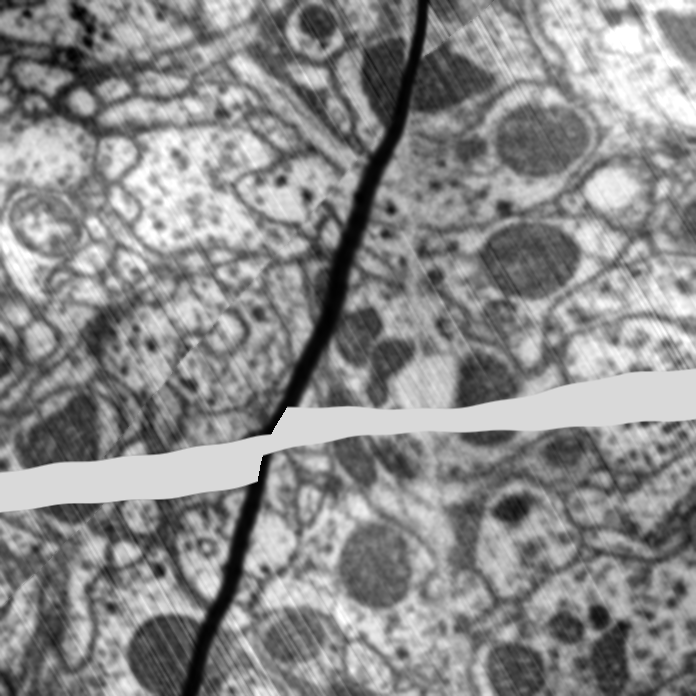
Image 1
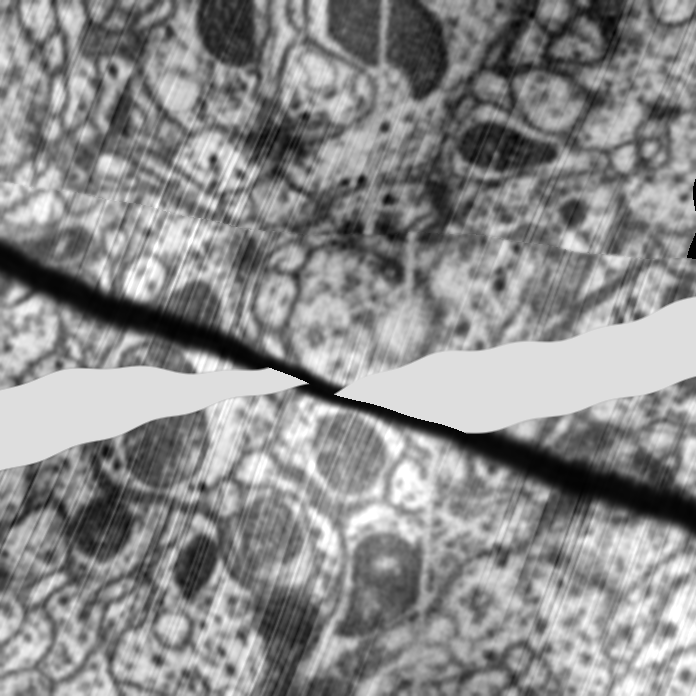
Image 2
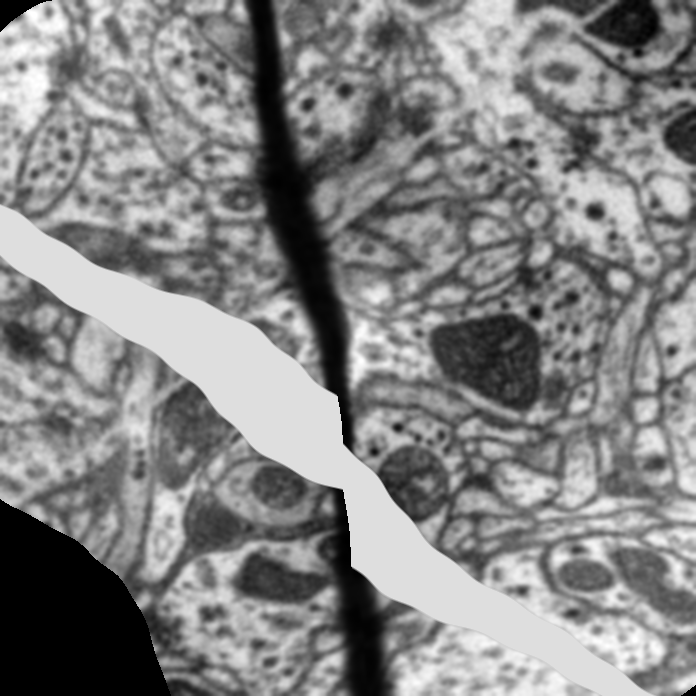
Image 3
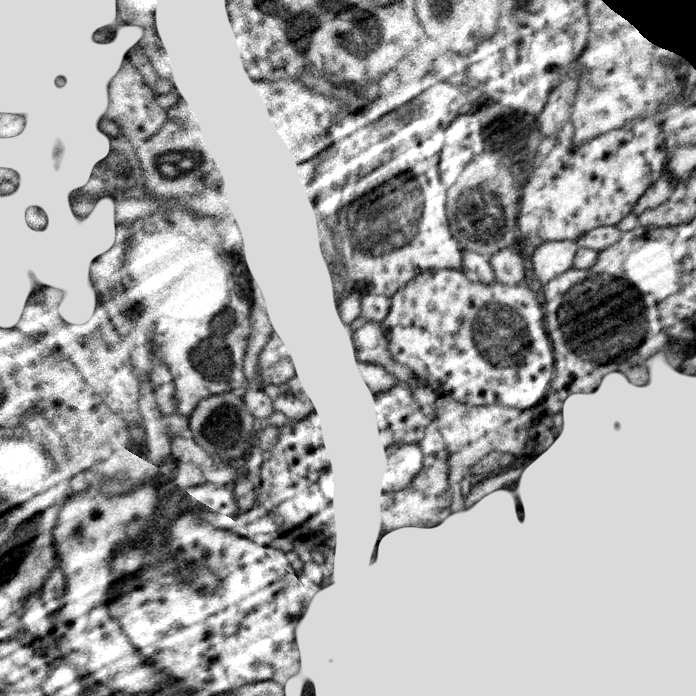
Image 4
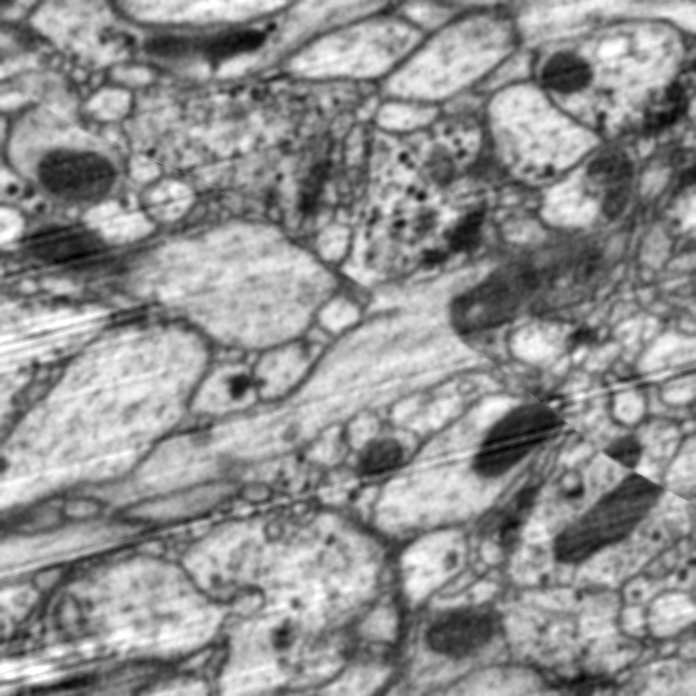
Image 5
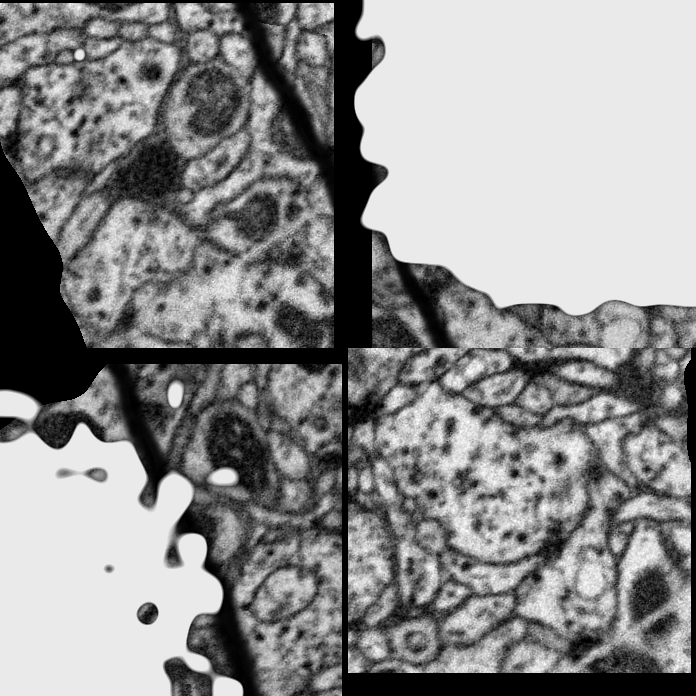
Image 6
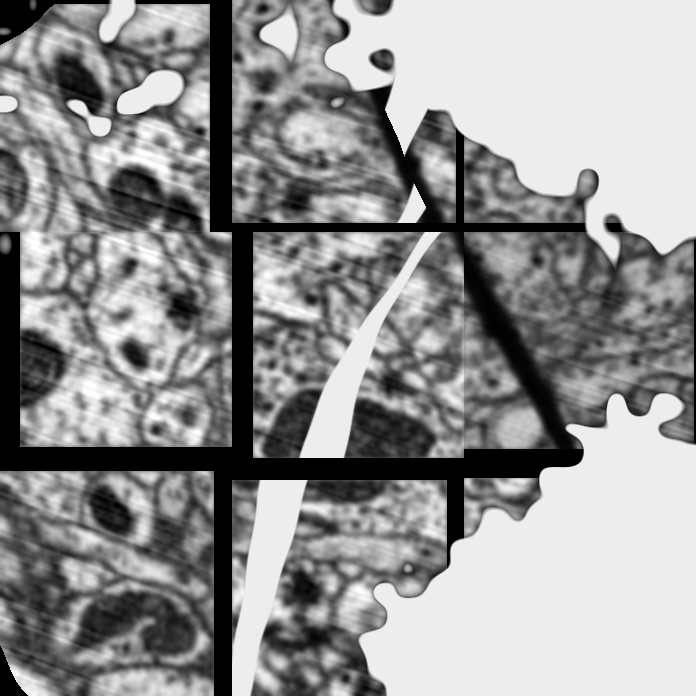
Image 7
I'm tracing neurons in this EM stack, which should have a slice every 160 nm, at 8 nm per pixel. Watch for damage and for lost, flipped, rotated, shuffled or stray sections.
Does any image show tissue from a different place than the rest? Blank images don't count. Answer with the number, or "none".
5

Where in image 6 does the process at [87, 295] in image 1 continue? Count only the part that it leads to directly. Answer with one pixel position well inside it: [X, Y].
[290, 461]

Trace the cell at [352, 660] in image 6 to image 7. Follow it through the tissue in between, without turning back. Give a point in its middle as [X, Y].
[354, 323]

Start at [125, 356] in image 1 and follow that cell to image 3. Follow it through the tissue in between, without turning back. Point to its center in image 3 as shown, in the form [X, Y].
[498, 356]

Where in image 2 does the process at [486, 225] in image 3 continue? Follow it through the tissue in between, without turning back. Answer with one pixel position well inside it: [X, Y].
[291, 258]

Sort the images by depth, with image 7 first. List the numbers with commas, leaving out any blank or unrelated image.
7, 3, 2, 6, 4, 1

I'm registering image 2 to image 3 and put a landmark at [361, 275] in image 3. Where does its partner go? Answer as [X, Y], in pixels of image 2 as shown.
[329, 356]

